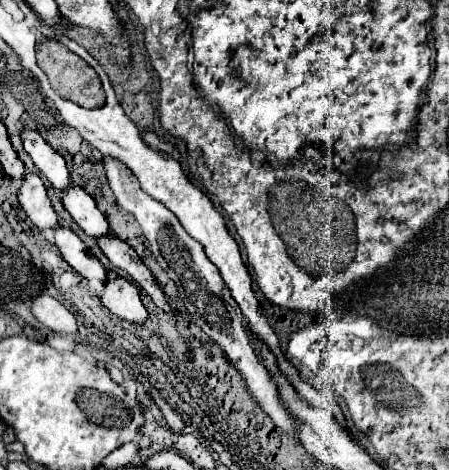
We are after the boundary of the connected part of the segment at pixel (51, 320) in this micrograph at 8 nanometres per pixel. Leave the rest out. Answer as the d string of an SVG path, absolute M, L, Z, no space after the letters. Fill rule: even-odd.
M43 294L39 298L33 300L31 310L35 314L35 318L47 326L49 330L57 332L57 334L77 334L77 320L75 316L55 298Z

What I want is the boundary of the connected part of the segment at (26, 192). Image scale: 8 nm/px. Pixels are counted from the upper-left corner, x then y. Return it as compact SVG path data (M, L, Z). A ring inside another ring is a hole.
M25 176L23 186L19 188L19 204L39 230L55 230L57 226L61 226L59 214L55 212L51 198L39 176Z

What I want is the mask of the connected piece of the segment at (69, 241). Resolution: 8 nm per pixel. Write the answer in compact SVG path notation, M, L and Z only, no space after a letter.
M57 228L55 230L55 244L63 256L63 260L75 268L83 278L87 280L97 280L97 282L107 282L109 280L109 272L107 268L99 262L97 256L93 256L89 252L89 248L79 240L79 236L75 232L71 232L69 228Z

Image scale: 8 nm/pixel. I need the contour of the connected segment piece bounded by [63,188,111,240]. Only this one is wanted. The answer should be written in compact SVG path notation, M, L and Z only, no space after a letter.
M67 188L63 192L63 206L73 216L73 220L79 224L79 228L93 240L111 232L105 216L97 210L95 200L85 190Z

